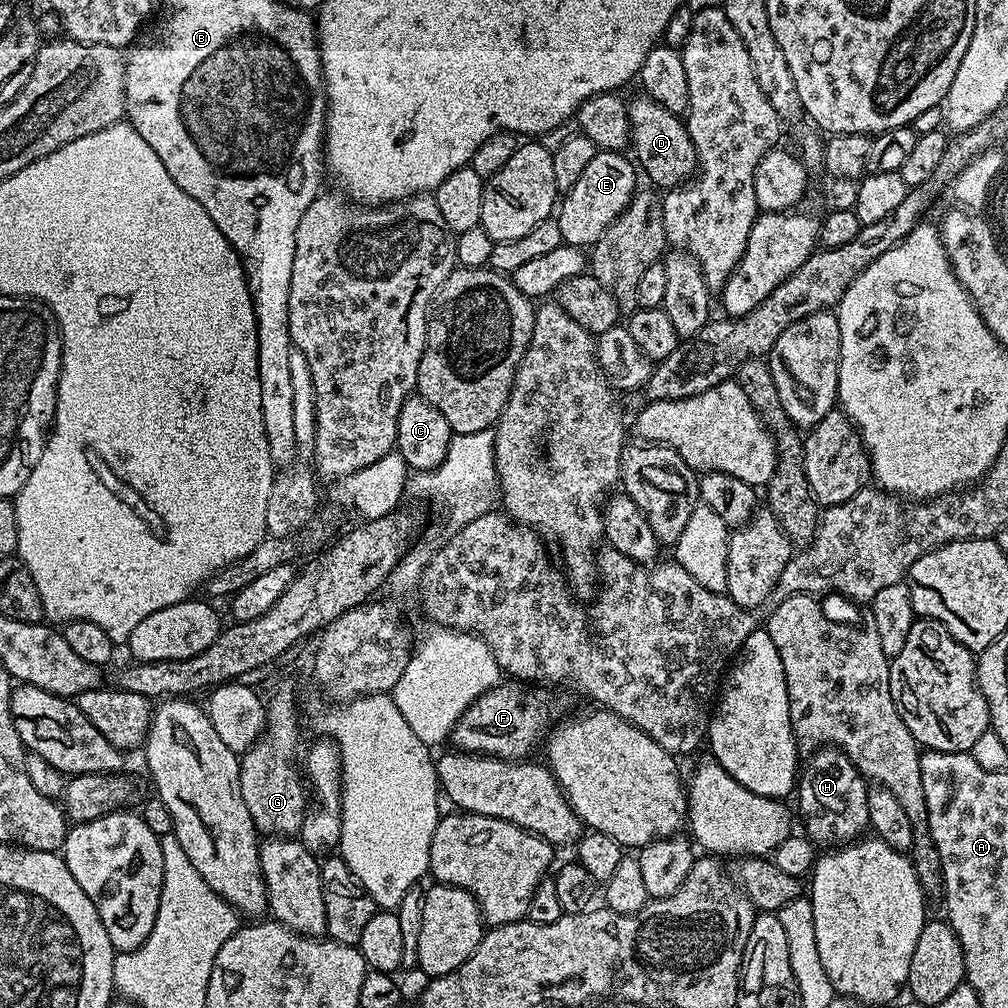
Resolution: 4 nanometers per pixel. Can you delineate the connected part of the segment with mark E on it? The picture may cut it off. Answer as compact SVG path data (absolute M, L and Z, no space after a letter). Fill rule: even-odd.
M597 151L586 170L582 170L582 178L578 178L578 182L574 182L571 190L563 193L559 201L555 219L562 230L564 243L576 248L598 243L605 230L627 210L628 203L636 195L636 176L637 165L624 152Z

